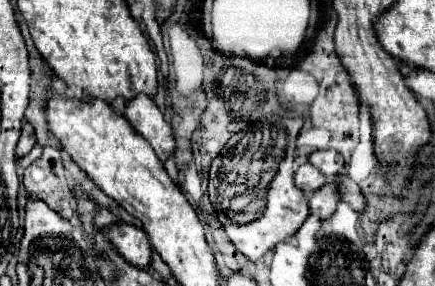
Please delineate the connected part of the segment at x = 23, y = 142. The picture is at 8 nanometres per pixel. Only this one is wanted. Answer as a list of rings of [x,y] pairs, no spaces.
[[[24,123],[22,125],[22,133],[20,133],[20,139],[18,139],[18,145],[16,145],[16,155],[22,157],[26,153],[30,153],[30,149],[34,147],[36,143],[36,137],[34,137],[34,127],[30,123]]]

